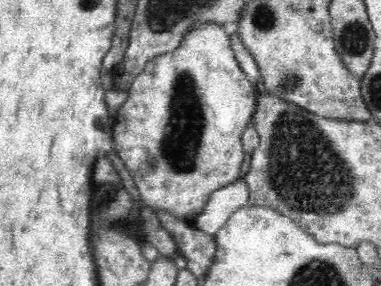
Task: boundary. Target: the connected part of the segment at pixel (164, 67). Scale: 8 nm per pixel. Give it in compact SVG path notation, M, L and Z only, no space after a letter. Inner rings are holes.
M200 25L175 51L156 56L128 88L128 99L113 118L114 151L124 162L147 206L185 218L199 214L212 192L241 178L248 162L243 133L257 108L256 87L242 71L230 42L231 30Z

